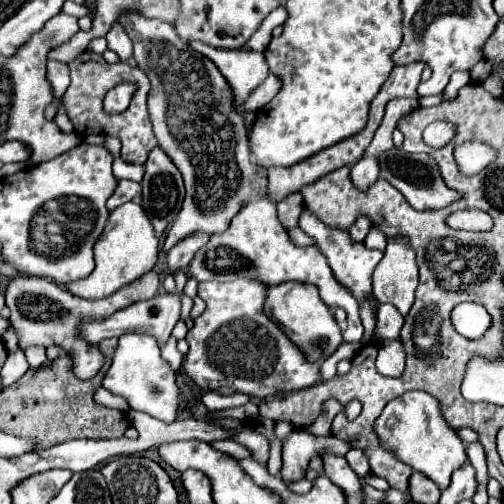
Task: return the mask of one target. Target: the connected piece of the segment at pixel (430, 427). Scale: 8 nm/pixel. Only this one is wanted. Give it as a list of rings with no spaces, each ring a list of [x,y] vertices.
[[[408,391],[390,401],[384,407],[382,415],[376,419],[374,431],[386,451],[392,451],[396,459],[436,481],[440,489],[446,489],[450,485],[452,471],[466,461],[462,439],[454,429],[446,425],[438,400],[424,391]]]

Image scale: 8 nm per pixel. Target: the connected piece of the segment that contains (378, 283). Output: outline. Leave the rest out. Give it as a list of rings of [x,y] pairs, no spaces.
[[[390,237],[380,265],[372,273],[372,293],[380,303],[392,303],[408,315],[418,285],[416,253],[406,237]]]

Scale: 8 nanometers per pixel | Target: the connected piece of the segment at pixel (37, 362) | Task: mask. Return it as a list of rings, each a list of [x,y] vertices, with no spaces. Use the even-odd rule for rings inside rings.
[[[40,347],[38,349],[28,349],[26,351],[26,361],[28,361],[30,369],[36,369],[46,361],[46,351],[42,351]]]

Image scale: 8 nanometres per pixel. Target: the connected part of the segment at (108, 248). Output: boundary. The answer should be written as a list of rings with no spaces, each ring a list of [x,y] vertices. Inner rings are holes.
[[[124,203],[110,213],[102,235],[94,245],[94,261],[96,261],[96,269],[90,273],[90,277],[84,277],[82,281],[72,281],[70,285],[66,285],[66,289],[72,295],[84,297],[84,299],[110,297],[118,289],[134,283],[138,277],[142,277],[146,271],[150,271],[156,265],[158,237],[140,205]]]

